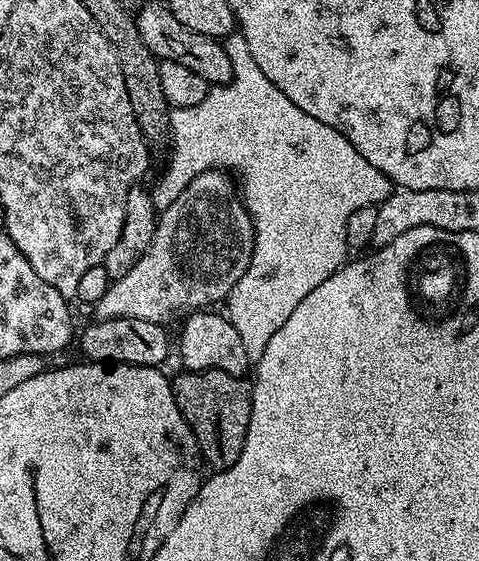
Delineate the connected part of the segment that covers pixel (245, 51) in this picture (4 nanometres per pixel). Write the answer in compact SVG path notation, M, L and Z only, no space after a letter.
M236 32L227 35L225 45L233 64L230 82L210 87L209 104L170 111L171 155L167 158L167 167L164 168L159 183L151 190L151 199L156 211L161 212L165 208L169 208L169 204L173 204L173 200L177 200L177 196L181 196L181 192L185 192L187 185L197 176L204 174L206 170L230 172L237 179L238 185L241 187L241 197L247 211L251 213L251 223L255 225L255 251L249 260L249 268L245 268L245 276L241 276L241 280L237 280L237 284L233 284L233 288L227 294L225 317L231 321L233 328L237 328L237 332L241 336L241 344L245 344L245 352L248 356L257 356L261 352L265 352L265 344L269 344L270 338L277 333L277 328L281 328L281 324L285 324L285 320L289 320L289 316L293 316L293 308L297 308L297 304L301 304L301 300L305 300L305 296L309 296L309 292L313 292L313 288L317 288L317 284L325 284L325 280L329 280L329 276L333 276L333 272L337 272L340 266L348 261L349 247L345 224L349 224L349 216L353 216L353 212L357 212L357 208L378 206L380 202L385 201L391 194L393 183L387 179L385 172L373 168L373 164L369 164L369 160L365 160L365 156L361 156L361 152L357 152L357 148L353 148L353 144L349 144L349 140L345 140L345 136L341 136L341 132L329 128L329 124L321 124L321 120L313 120L313 116L309 116L309 112L301 112L301 108L297 108L297 104L293 104L293 100L289 100L289 96L285 96L285 92L281 92L281 88L277 88L277 84L273 84L273 80L269 80L269 76L265 76L265 72L261 72L261 68L257 68L257 60L253 60L253 56L249 52L249 44L243 33Z

